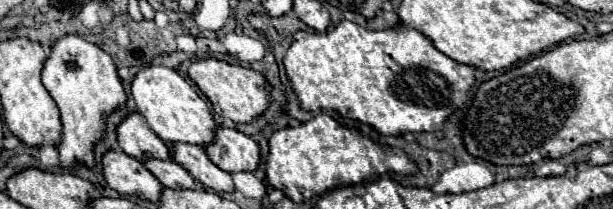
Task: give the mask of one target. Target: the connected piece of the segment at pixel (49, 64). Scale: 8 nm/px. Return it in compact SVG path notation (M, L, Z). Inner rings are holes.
M63 35L43 65L43 85L61 111L63 139L57 147L61 167L71 167L75 161L93 167L93 145L103 137L105 119L127 99L111 55L81 35Z

